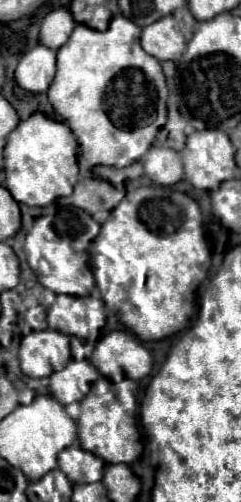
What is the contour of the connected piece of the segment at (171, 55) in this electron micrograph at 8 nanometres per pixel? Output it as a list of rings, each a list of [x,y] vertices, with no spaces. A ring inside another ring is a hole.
[[[164,16],[164,20],[156,20],[156,24],[144,28],[140,42],[150,56],[172,62],[180,62],[186,48],[186,40],[174,16]]]

